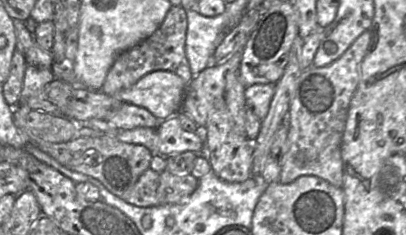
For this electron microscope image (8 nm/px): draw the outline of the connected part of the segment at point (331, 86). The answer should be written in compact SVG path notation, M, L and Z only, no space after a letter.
M366 30L331 64L324 67L310 66L301 71L288 111L288 150L283 157L278 179L280 183L288 184L300 176L313 175L342 188L342 138L349 104L360 78L360 65L370 42L371 32Z

